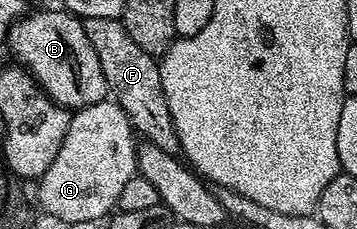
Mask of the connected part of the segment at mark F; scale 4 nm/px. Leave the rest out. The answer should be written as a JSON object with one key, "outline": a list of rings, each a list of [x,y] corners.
{"outline":[[[94,17],[90,20],[90,31],[89,39],[92,48],[96,51],[96,56],[99,57],[107,91],[113,101],[128,115],[135,133],[145,141],[156,144],[164,152],[179,155],[181,146],[179,137],[176,136],[175,124],[172,122],[167,101],[164,100],[159,61],[144,48],[140,48],[119,18],[97,19]]]}

